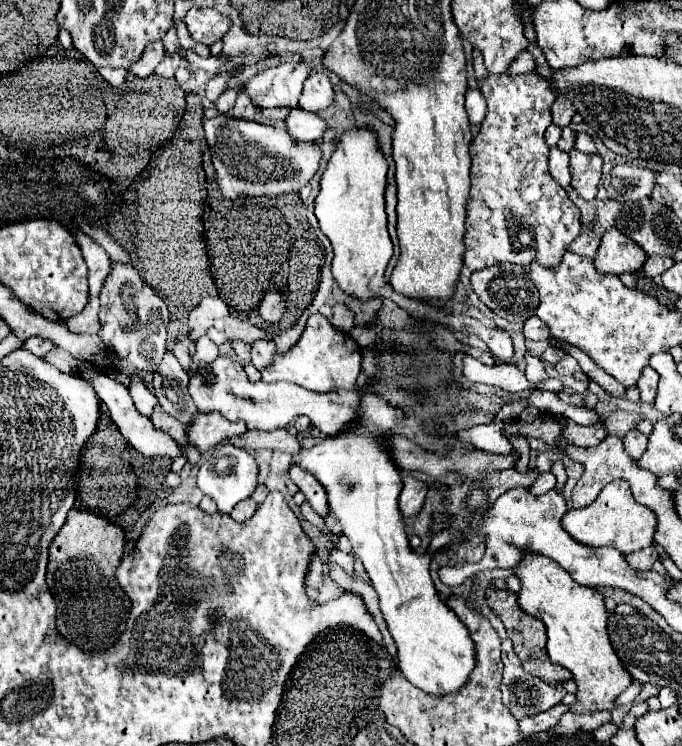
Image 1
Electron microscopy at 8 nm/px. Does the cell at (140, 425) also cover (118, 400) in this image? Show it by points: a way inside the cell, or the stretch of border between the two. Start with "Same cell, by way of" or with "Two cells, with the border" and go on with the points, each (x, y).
Same cell, by way of (121, 418)

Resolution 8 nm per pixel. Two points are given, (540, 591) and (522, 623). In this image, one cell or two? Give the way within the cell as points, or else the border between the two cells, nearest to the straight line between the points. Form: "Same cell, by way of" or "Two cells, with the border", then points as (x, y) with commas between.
Two cells, with the border (518, 594), (520, 607), (526, 613), (532, 615), (532, 617), (536, 617), (536, 619), (544, 622), (547, 631), (546, 649), (550, 659), (558, 665)

